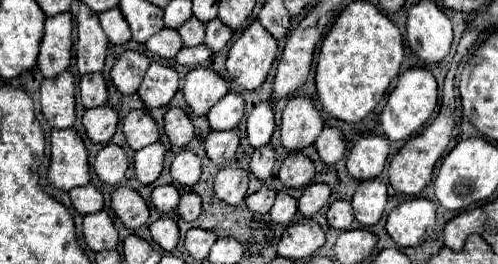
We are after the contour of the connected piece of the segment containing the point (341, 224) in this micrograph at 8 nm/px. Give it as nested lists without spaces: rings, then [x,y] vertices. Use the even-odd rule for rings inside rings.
[[[335,201],[335,203],[331,203],[329,211],[327,211],[327,221],[337,231],[349,229],[349,225],[353,223],[351,203],[349,201]]]

